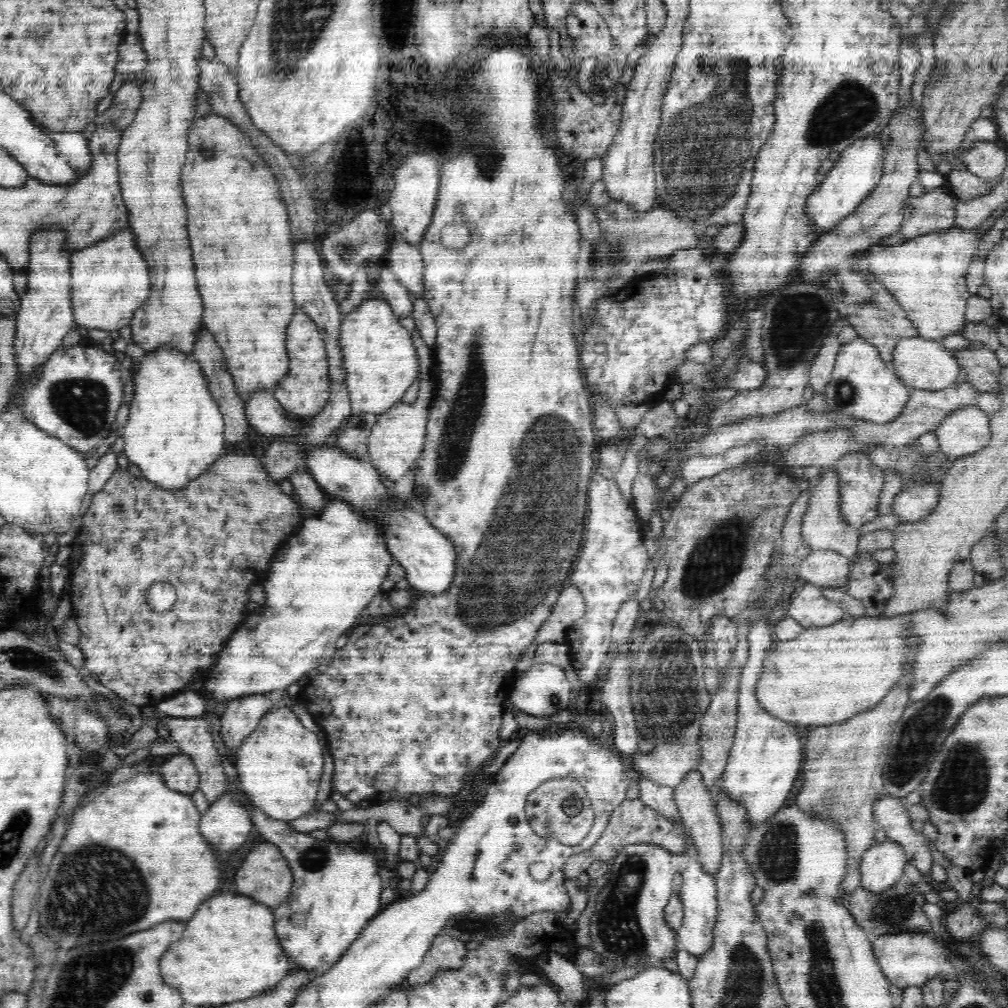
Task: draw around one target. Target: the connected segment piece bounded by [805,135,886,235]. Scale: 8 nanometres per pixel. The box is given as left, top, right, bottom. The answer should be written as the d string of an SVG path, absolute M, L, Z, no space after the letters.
M878 135L856 140L849 148L840 152L840 158L825 174L824 180L814 189L806 201L809 222L820 234L831 232L834 226L852 214L856 207L880 184L883 176L886 147L879 142Z

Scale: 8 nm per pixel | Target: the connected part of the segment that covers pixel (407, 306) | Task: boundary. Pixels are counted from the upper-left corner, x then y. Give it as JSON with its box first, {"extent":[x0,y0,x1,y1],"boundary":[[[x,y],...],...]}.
{"extent":[376,261,413,317],"boundary":[[[381,261],[382,271],[376,282],[376,287],[382,292],[382,298],[391,306],[397,317],[411,316],[413,311],[413,298],[409,290],[394,278],[387,261]]]}

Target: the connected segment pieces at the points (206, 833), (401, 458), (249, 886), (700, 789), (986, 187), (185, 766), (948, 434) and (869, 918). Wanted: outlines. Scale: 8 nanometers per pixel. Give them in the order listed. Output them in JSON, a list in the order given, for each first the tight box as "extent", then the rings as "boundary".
[{"extent":[199,792,252,856],"boundary":[[[227,792],[210,804],[199,820],[201,835],[218,856],[228,856],[242,846],[252,827],[247,808]]]},{"extent":[368,328,435,481],"boundary":[[[416,328],[411,335],[412,345],[416,348],[421,379],[418,396],[412,404],[400,401],[382,414],[377,415],[376,424],[372,426],[369,436],[368,458],[380,475],[392,481],[397,481],[406,475],[415,466],[417,458],[422,454],[429,419],[429,408],[435,392],[435,382],[432,380],[432,354],[430,354],[429,348]]]},{"extent":[236,842,293,906],"boundary":[[[268,842],[260,843],[252,848],[236,872],[238,892],[266,906],[280,906],[290,896],[292,885],[293,874],[289,864],[281,854],[281,850],[275,844]]]},{"extent":[673,768,724,876],"boundary":[[[697,768],[691,770],[682,778],[678,786],[673,787],[674,800],[677,804],[677,810],[681,817],[681,822],[689,830],[691,842],[693,843],[694,854],[700,861],[704,872],[709,872],[716,876],[724,855],[724,845],[722,844],[722,829],[718,814],[714,810],[714,803],[710,797],[710,791],[703,785],[702,775]]]},{"extent":[944,170,1001,202],"boundary":[[[954,170],[946,175],[944,188],[957,200],[966,202],[978,196],[984,196],[1001,181],[1001,178],[986,181],[968,170]]]},{"extent":[158,753,199,795],"boundary":[[[186,753],[166,758],[158,770],[167,786],[182,794],[191,795],[199,788],[199,773]]]},{"extent":[935,404,990,461],"boundary":[[[977,404],[951,412],[935,428],[940,448],[949,460],[955,461],[981,451],[990,440],[989,415]]]},{"extent":[846,879,932,936],"boundary":[[[905,879],[897,882],[896,886],[890,887],[884,894],[870,893],[862,886],[855,891],[846,893],[846,909],[852,913],[858,926],[874,932],[879,936],[886,934],[898,934],[898,932],[926,932],[931,934],[932,924],[928,916],[922,911],[926,902],[924,894],[917,892],[915,884]]]}]

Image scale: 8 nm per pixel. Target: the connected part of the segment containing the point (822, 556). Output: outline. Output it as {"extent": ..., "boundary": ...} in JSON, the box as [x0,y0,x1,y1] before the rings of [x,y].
{"extent":[795,550,853,587],"boundary":[[[813,550],[803,558],[795,573],[816,587],[845,587],[853,561],[832,550]]]}

